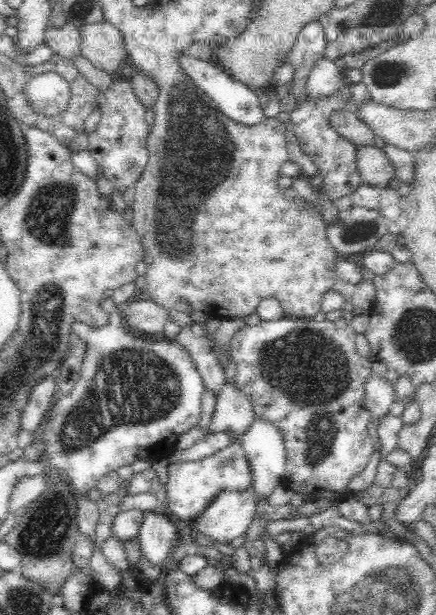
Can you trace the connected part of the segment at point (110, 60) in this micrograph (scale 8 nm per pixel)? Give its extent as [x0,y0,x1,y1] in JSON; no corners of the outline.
[80,21,127,76]

